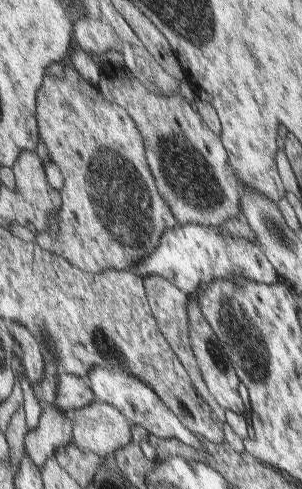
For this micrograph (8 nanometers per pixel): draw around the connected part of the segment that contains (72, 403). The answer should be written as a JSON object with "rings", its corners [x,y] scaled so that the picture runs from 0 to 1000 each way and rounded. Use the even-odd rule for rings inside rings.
{"rings":[[[199,759],[185,828],[219,851],[245,853],[258,836],[298,830],[318,820],[325,816],[291,773]]]}

